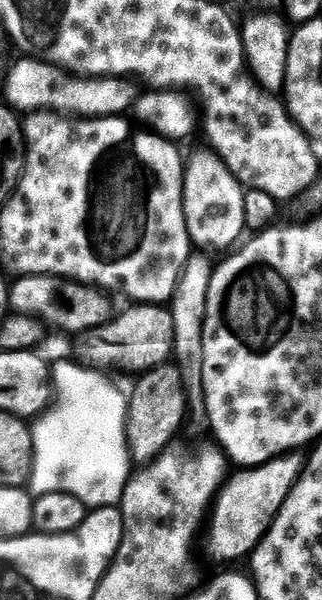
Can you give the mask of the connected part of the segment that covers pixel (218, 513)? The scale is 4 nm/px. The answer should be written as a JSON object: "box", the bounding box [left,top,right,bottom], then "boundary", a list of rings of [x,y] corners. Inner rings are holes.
{"box":[206,452,305,562],"boundary":[[[293,452],[261,466],[237,469],[225,481],[216,495],[210,511],[210,525],[206,530],[208,550],[218,561],[236,562],[239,558],[247,559],[251,555],[266,536],[270,524],[274,524],[282,504],[286,504],[286,496],[300,478],[305,461],[303,453]]]}

